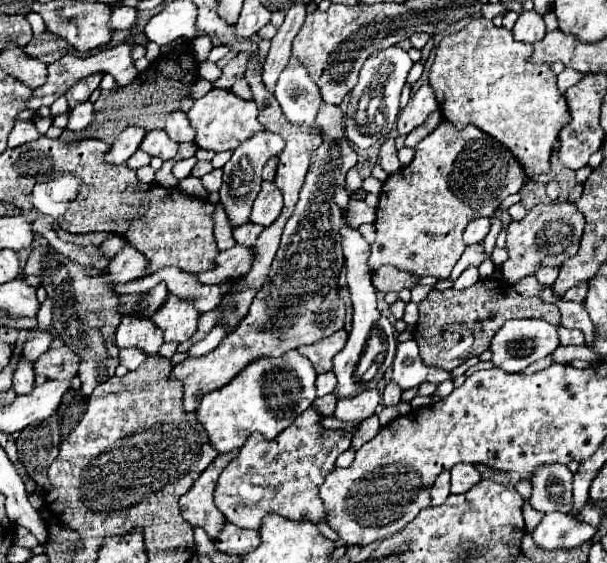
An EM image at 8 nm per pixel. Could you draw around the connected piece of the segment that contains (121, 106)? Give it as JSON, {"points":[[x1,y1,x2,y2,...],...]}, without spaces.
{"points":[[180,42,176,48,160,54,146,70,146,74,138,74,136,80,124,88,118,90,104,90,100,98,94,102,94,122,92,126,86,126,86,130,72,132,64,130,62,140,84,140,84,138,96,138,104,140,106,144,114,144,114,138,126,130,128,126,140,126,146,130,164,128,166,116,170,112,182,110,180,100,192,98,190,90,198,80,198,62,192,54,192,42]]}

